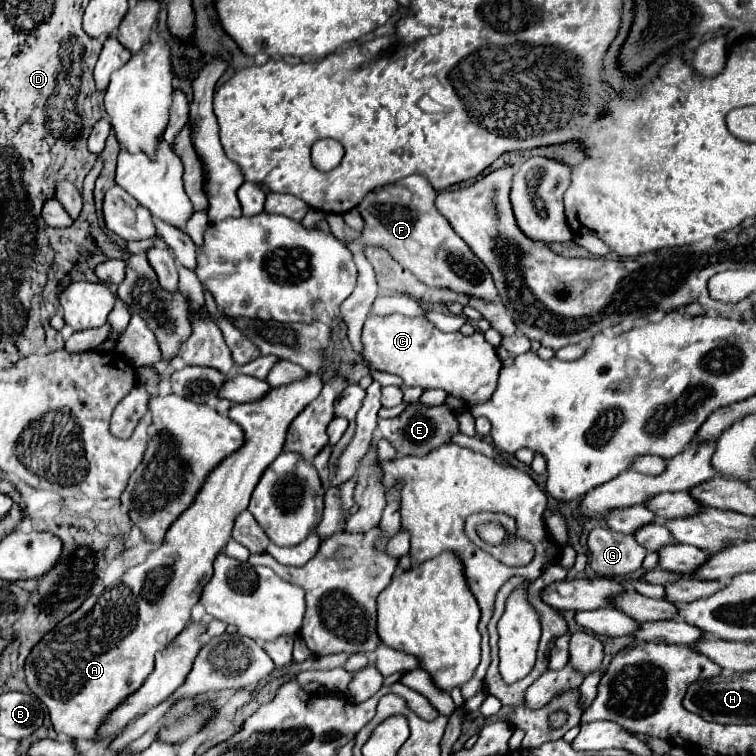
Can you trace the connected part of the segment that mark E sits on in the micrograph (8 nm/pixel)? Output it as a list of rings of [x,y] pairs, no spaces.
[[[410,403],[408,409],[394,419],[378,419],[380,435],[398,451],[398,455],[426,455],[434,447],[450,443],[450,437],[458,433],[458,421],[454,413],[446,405],[438,407],[422,407],[418,403]]]

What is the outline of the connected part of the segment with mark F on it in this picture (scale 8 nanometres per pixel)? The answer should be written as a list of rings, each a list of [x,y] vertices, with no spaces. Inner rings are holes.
[[[410,175],[410,177],[400,179],[398,183],[372,191],[358,205],[358,211],[362,213],[366,221],[362,235],[352,242],[343,242],[352,251],[358,278],[356,289],[344,301],[344,305],[340,307],[340,313],[342,313],[344,323],[348,325],[348,339],[352,343],[352,349],[360,357],[362,357],[362,339],[360,339],[362,325],[378,295],[374,269],[364,255],[364,249],[370,245],[382,247],[388,253],[392,253],[392,257],[402,267],[412,271],[428,287],[442,287],[442,289],[450,289],[468,297],[484,299],[484,301],[492,301],[498,295],[498,289],[492,281],[490,271],[486,271],[484,263],[470,251],[470,247],[454,233],[450,223],[446,223],[446,219],[438,213],[438,209],[434,207],[434,199],[436,199],[434,187],[422,175]]]

